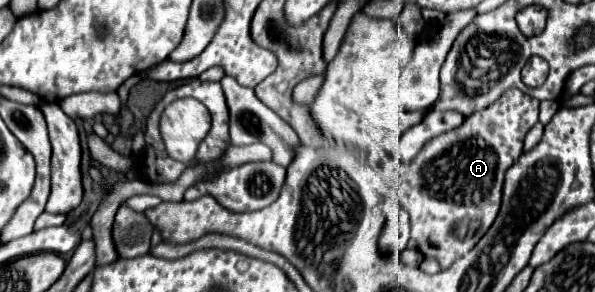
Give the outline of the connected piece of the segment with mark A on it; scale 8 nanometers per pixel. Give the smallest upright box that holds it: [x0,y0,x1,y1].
[394,90,538,268]

